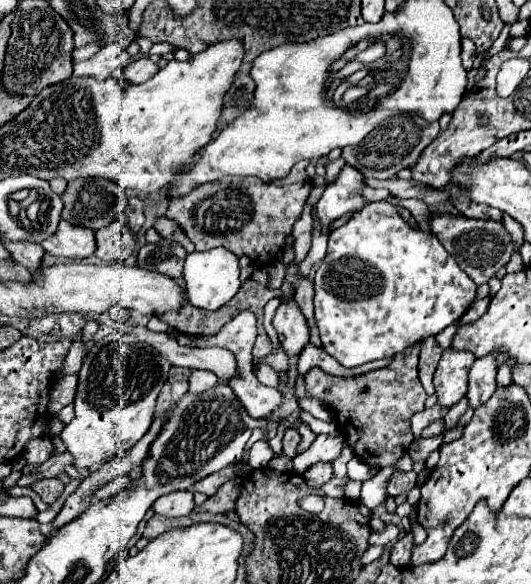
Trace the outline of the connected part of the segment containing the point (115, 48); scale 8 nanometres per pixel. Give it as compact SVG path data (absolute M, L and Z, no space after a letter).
M122 38L118 42L104 45L90 60L74 64L74 76L90 76L96 80L106 80L116 68L126 66L130 58L128 44L130 44L130 38Z

